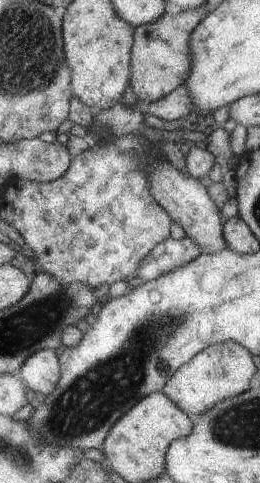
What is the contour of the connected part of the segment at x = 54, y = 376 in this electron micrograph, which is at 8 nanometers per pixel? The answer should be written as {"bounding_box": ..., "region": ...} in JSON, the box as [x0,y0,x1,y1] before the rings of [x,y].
{"bounding_box":[18,349,63,397],"region":[[[44,349],[36,352],[21,366],[18,375],[31,392],[41,392],[47,397],[56,390],[63,375],[60,351]]]}

